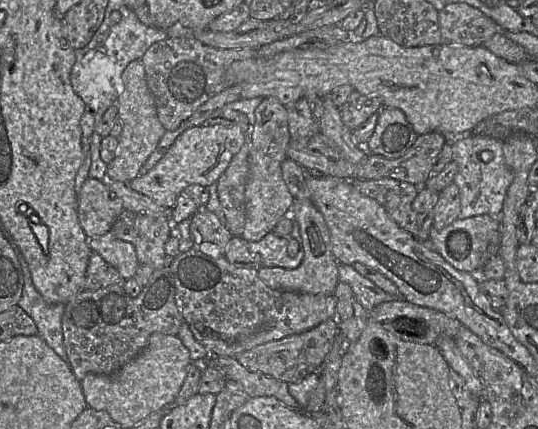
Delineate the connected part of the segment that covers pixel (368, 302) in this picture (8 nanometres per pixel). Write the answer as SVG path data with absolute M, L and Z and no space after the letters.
M338 263L339 281L349 284L357 301L365 310L371 310L383 302L390 302L396 297L382 290L370 279L362 276L352 265Z

